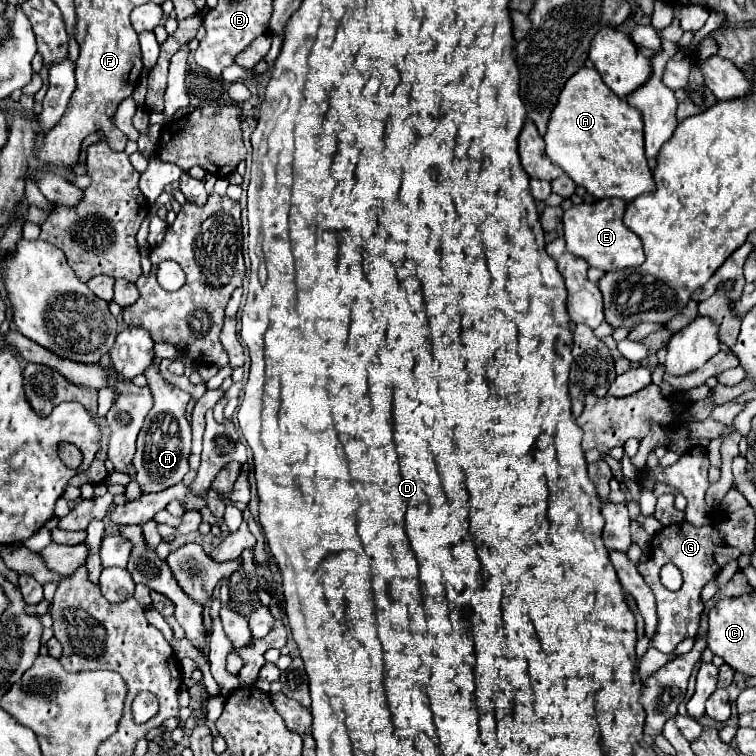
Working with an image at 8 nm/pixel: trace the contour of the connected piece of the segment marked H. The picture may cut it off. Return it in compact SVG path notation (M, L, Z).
M154 365L146 371L146 379L154 395L154 407L146 415L144 427L138 433L138 449L132 459L132 465L136 469L134 479L138 481L142 493L158 493L172 485L178 485L190 469L188 457L190 457L192 437L190 437L190 425L186 421L186 405L190 401L190 395L166 383Z

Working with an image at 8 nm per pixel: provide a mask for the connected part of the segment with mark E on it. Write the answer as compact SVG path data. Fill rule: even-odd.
M600 199L596 203L580 203L570 207L562 217L568 251L582 257L590 267L602 271L638 267L644 261L644 249L640 237L622 223L624 211L626 201L622 199Z

